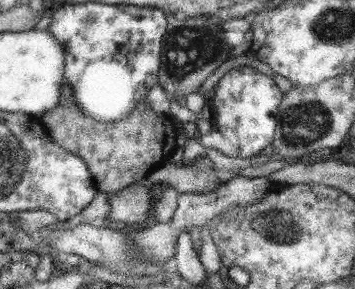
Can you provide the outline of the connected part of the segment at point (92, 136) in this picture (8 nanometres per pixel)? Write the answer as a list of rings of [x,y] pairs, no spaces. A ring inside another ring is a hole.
[[[66,83],[61,87],[61,99],[59,107],[52,108],[50,112],[44,112],[37,117],[43,126],[43,133],[47,134],[54,145],[64,149],[67,153],[76,154],[86,163],[87,169],[94,181],[96,188],[101,193],[118,193],[120,189],[134,184],[136,181],[142,181],[156,168],[167,163],[170,154],[177,148],[174,119],[164,114],[156,114],[146,100],[140,100],[135,108],[124,117],[124,119],[115,122],[96,121],[95,118],[88,117],[72,95]]]

